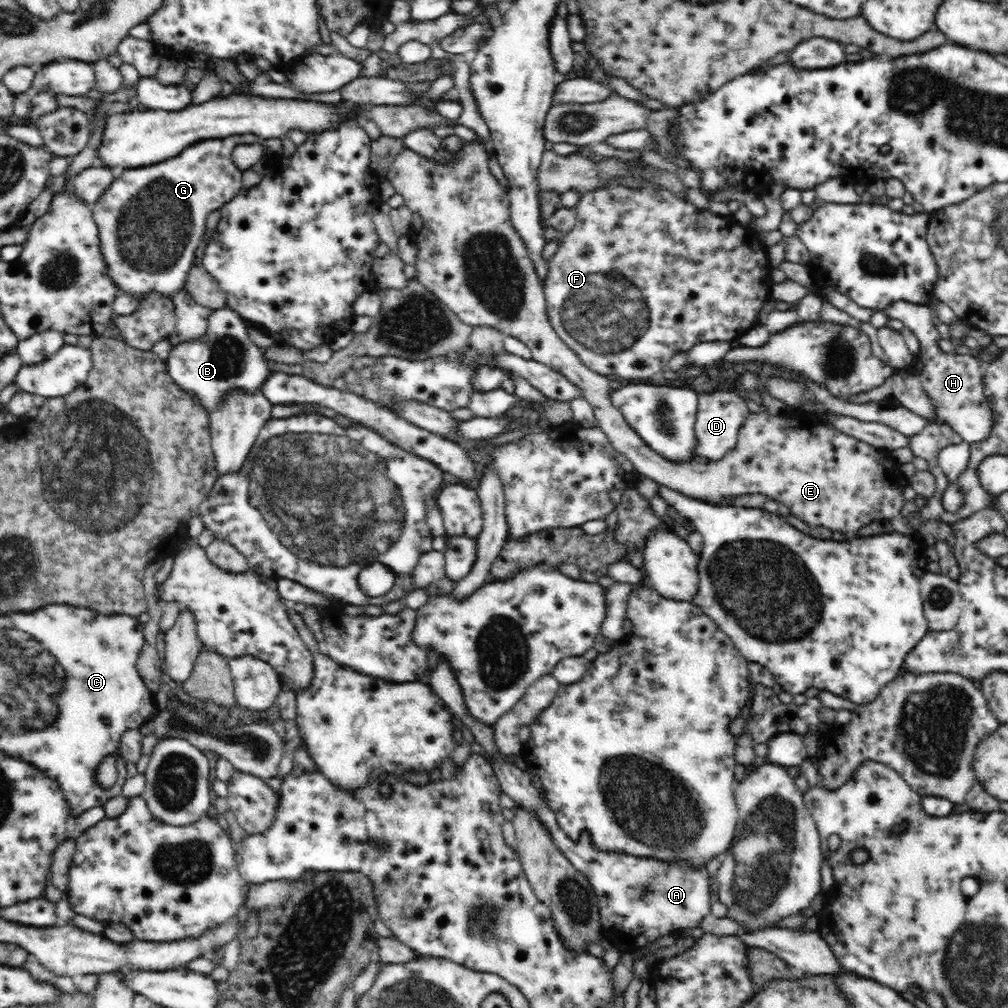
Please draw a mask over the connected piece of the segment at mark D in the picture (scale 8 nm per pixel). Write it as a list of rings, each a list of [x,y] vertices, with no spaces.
[[[716,390],[714,394],[700,394],[697,398],[697,415],[694,425],[696,446],[694,455],[702,463],[712,463],[722,460],[737,444],[739,428],[751,413],[746,400],[734,390]]]

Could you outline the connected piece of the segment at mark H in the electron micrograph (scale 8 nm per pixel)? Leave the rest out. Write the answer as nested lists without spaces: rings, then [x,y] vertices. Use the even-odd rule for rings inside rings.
[[[896,301],[885,309],[886,317],[899,320],[907,326],[918,339],[920,351],[917,360],[921,360],[923,367],[914,370],[920,379],[923,390],[931,404],[934,405],[936,414],[934,423],[948,425],[952,431],[967,443],[977,443],[989,437],[993,427],[993,410],[991,402],[984,396],[983,369],[973,355],[958,353],[945,353],[940,349],[938,340],[940,333],[932,323],[935,316],[929,305],[912,304],[906,301]]]

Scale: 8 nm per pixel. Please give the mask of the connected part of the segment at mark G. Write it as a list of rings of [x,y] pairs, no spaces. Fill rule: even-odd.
[[[238,134],[234,137],[211,137],[191,144],[178,156],[161,163],[138,168],[118,170],[114,183],[92,206],[94,221],[98,225],[100,249],[106,273],[114,279],[121,292],[138,297],[139,302],[150,293],[171,297],[185,288],[190,267],[198,262],[203,247],[204,231],[209,214],[230,203],[242,190],[243,172],[233,163],[233,148],[258,143],[255,134]]]

